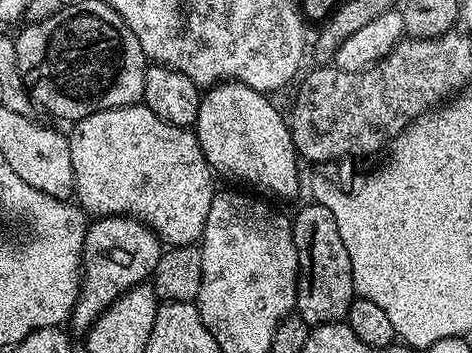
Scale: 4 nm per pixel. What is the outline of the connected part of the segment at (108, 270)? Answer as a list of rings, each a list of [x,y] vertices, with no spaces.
[[[111,216],[98,218],[91,221],[86,233],[86,243],[82,249],[82,286],[78,289],[78,299],[74,305],[74,311],[70,313],[69,325],[74,325],[79,332],[85,332],[104,311],[124,292],[128,292],[133,286],[143,285],[153,275],[156,264],[160,264],[160,256],[164,249],[164,243],[150,227],[143,224],[138,218],[125,216]]]

